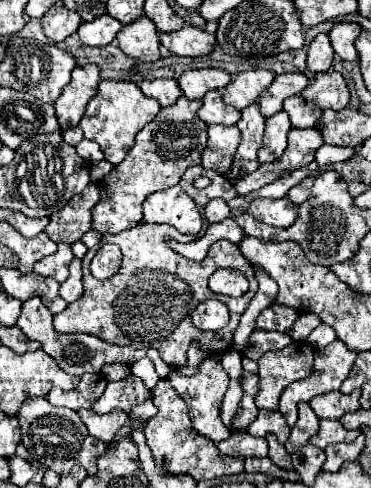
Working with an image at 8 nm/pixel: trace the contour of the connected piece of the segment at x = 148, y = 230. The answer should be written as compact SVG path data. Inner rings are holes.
M203 221L203 227L197 235L183 235L177 229L169 225L135 225L133 229L121 231L117 235L105 235L98 246L87 251L83 257L83 285L85 293L71 305L67 305L65 311L55 315L53 325L59 333L89 333L95 335L107 343L117 345L129 345L129 347L143 347L153 345L159 351L159 357L169 363L171 367L179 367L185 361L185 353L191 341L201 341L207 349L217 349L219 353L227 353L233 347L233 331L239 325L239 317L247 309L249 301L257 293L257 279L253 275L251 263L241 255L241 251L231 241L217 241L211 245L207 257L203 261L191 261L179 253L175 253L171 247L165 245L165 237L171 237L179 243L195 241L197 237L205 235L209 223ZM104 243L119 245L123 253L121 269L105 279L99 281L91 275L89 263L91 263L96 251ZM217 269L239 269L245 273L249 281L249 291L241 299L217 295L207 287L209 277ZM205 299L219 299L229 309L229 323L219 331L199 331L191 323L193 309L205 301Z

